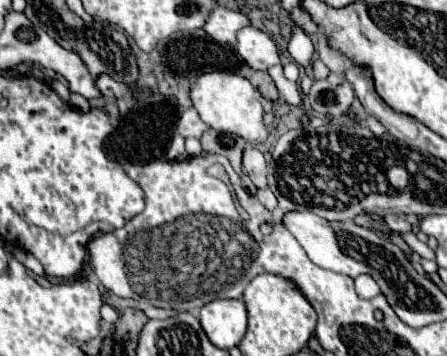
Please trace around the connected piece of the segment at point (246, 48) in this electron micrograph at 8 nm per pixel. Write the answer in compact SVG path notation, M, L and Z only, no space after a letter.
M253 26L241 28L237 32L237 54L253 68L267 70L273 64L279 64L279 52L273 40Z

